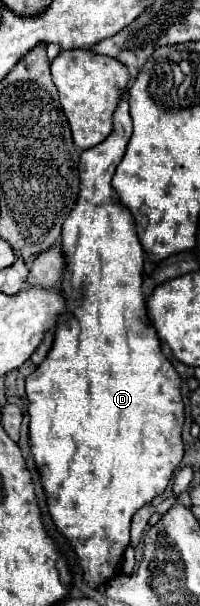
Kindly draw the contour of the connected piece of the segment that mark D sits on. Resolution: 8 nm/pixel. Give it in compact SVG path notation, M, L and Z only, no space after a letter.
M124 94L124 98L118 104L118 110L114 112L114 130L112 134L100 142L94 148L88 148L80 154L80 164L78 164L78 172L80 172L80 194L76 200L74 210L70 212L70 216L64 220L62 224L62 256L66 260L66 270L64 270L64 278L60 284L60 290L66 298L66 312L58 318L56 324L56 332L54 332L54 342L52 348L46 356L46 360L26 378L26 396L28 396L28 414L30 414L30 448L32 448L32 456L36 460L36 466L42 474L42 484L46 490L46 498L48 498L48 508L50 508L50 516L54 520L54 524L58 526L58 530L70 540L70 544L76 550L78 562L84 570L84 580L96 588L102 582L108 582L112 576L116 576L116 570L120 568L122 562L122 554L124 548L130 544L130 520L134 516L136 510L140 510L144 504L152 502L156 496L160 496L174 470L178 468L182 456L184 456L184 444L180 438L182 432L182 424L184 424L184 402L180 396L180 376L176 374L174 366L166 360L166 356L160 350L160 340L158 334L154 330L154 326L148 320L146 314L146 300L142 296L142 268L144 268L144 250L134 234L134 220L132 216L128 216L128 210L118 202L114 188L110 186L110 180L116 172L116 166L120 164L128 140L132 136L132 118L128 112L128 94Z

